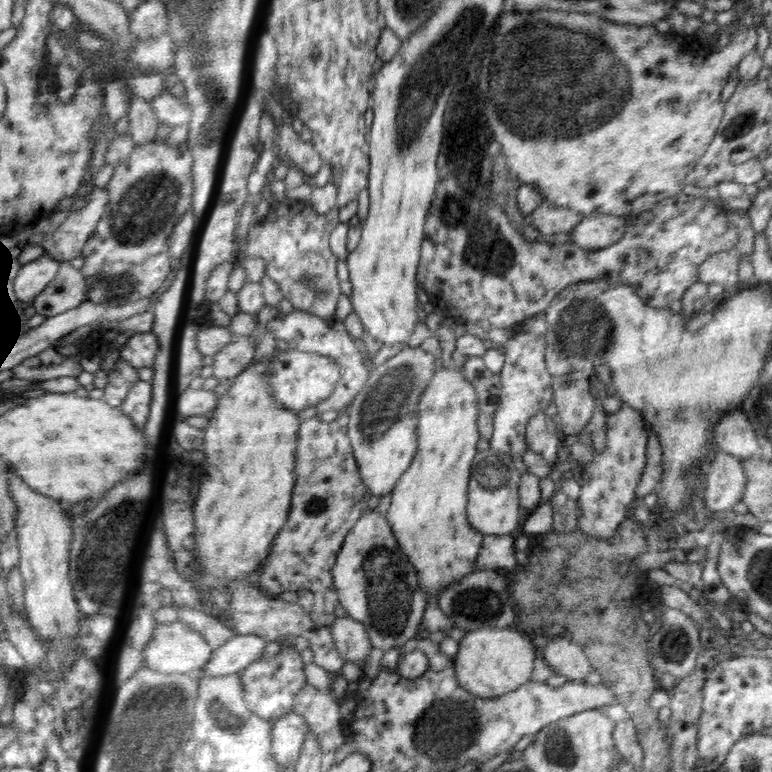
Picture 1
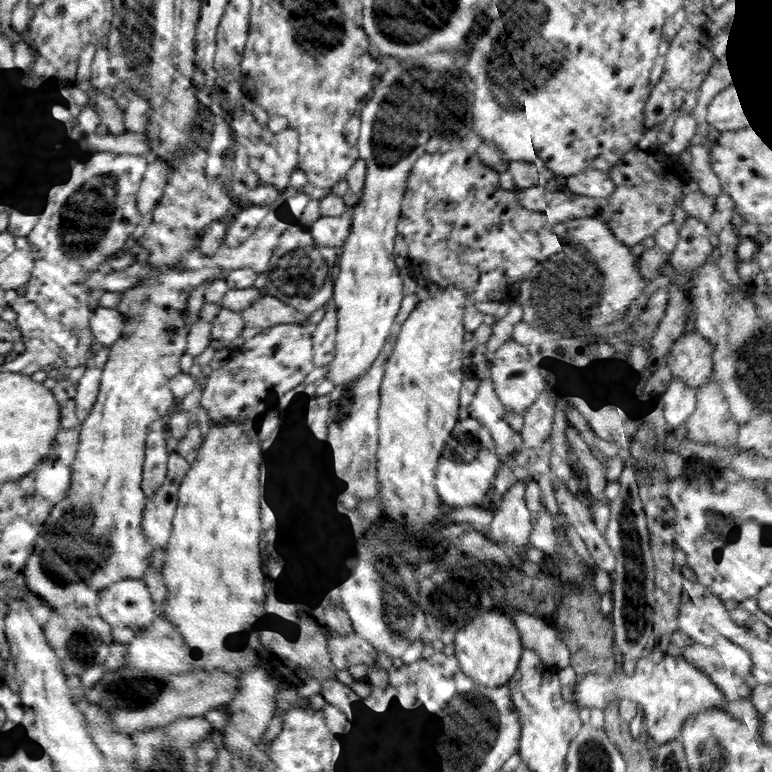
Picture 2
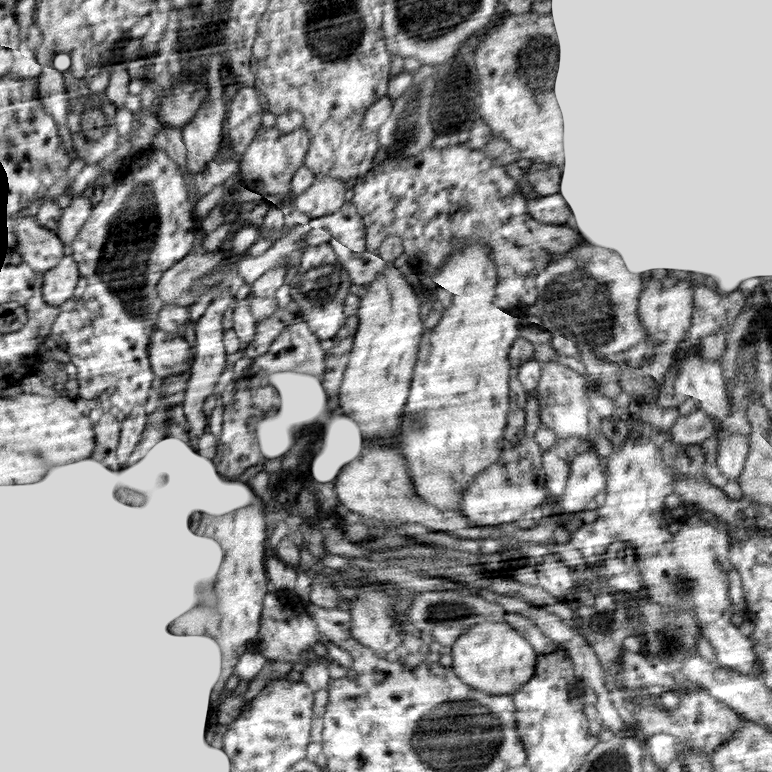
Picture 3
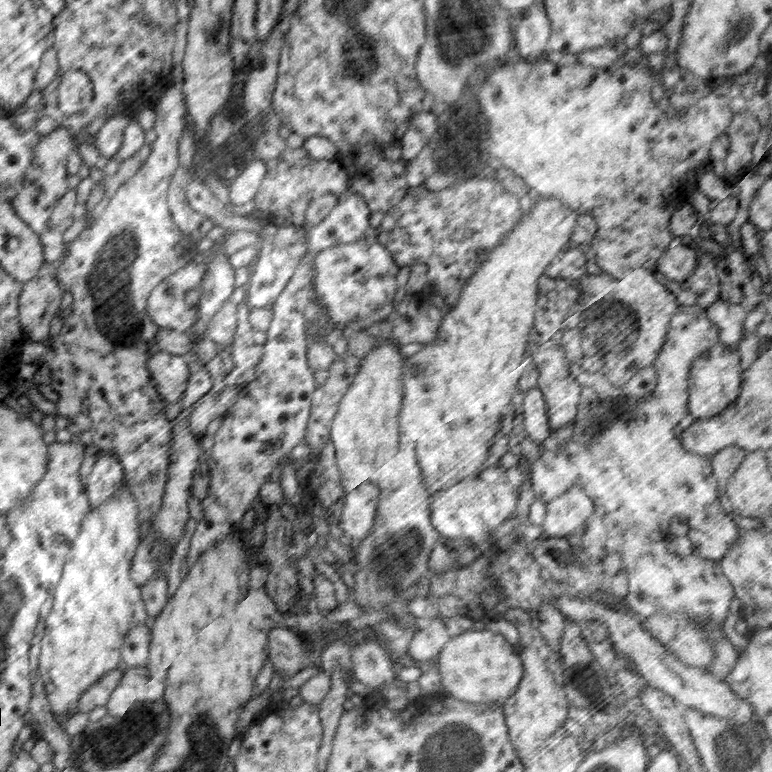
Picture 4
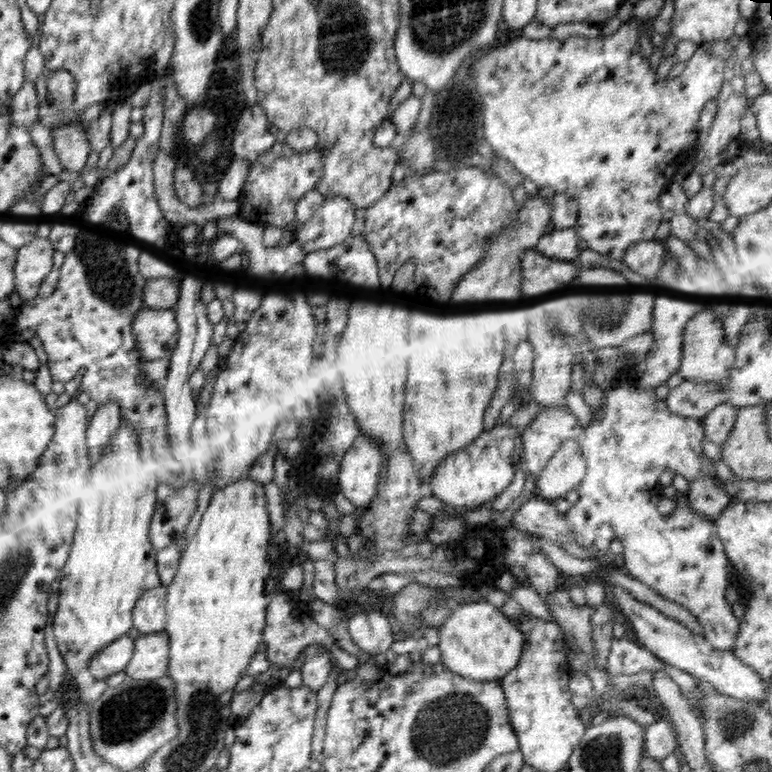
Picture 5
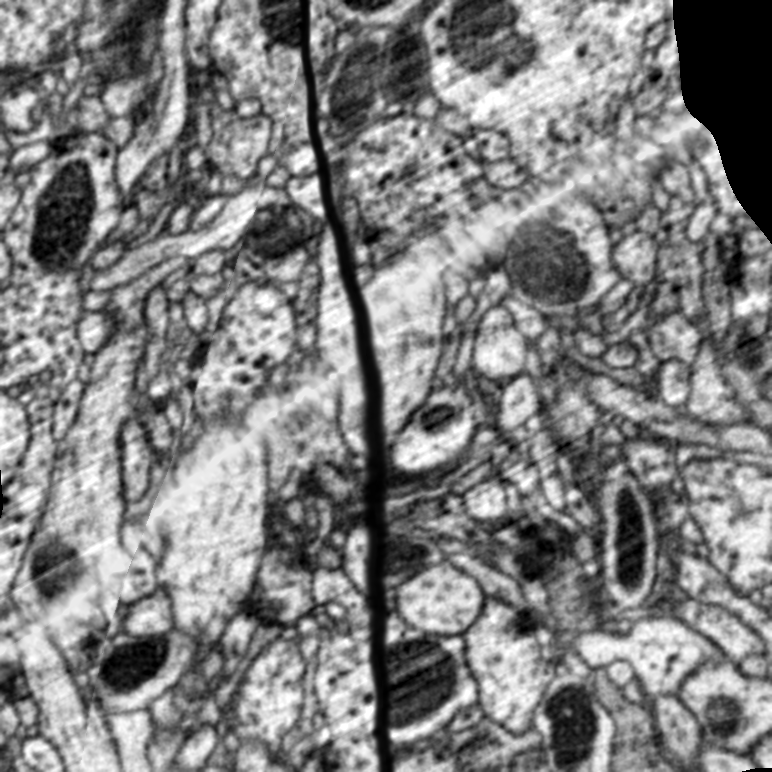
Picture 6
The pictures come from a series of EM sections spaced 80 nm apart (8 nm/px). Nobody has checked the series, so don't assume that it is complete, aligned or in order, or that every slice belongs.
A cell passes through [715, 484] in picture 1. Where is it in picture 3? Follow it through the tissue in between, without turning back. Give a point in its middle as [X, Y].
[733, 450]

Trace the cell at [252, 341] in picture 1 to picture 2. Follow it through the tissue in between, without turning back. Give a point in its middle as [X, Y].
[228, 325]

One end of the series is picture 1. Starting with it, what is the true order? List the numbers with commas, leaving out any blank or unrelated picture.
1, 2, 6, 3, 5, 4

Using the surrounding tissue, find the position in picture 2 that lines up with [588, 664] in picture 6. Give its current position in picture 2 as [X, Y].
[602, 705]

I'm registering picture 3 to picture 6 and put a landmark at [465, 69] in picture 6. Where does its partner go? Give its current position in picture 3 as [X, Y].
[524, 102]

